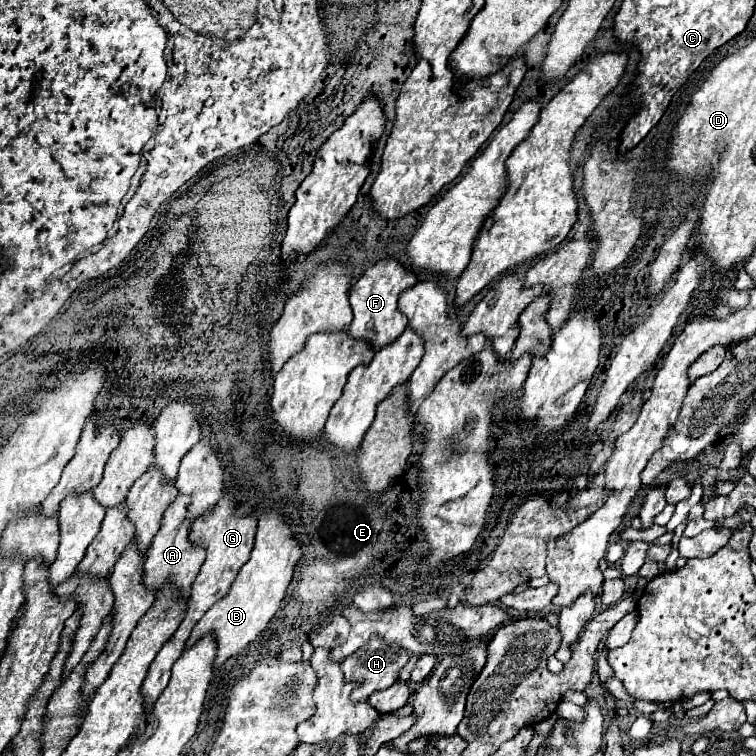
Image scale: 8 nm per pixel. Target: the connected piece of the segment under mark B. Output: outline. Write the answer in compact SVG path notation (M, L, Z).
M265 510L259 516L259 528L257 528L257 538L255 538L255 548L251 552L251 558L243 564L239 570L231 590L227 592L225 598L221 598L217 604L213 604L205 616L199 620L199 624L193 628L187 648L191 648L201 636L207 632L213 632L217 638L217 658L215 658L215 668L219 668L227 658L235 656L241 652L249 642L253 642L269 624L269 620L275 616L279 610L285 590L293 578L295 570L295 546L299 542L295 540L293 532L289 530L289 524L283 520L281 512L277 510Z

